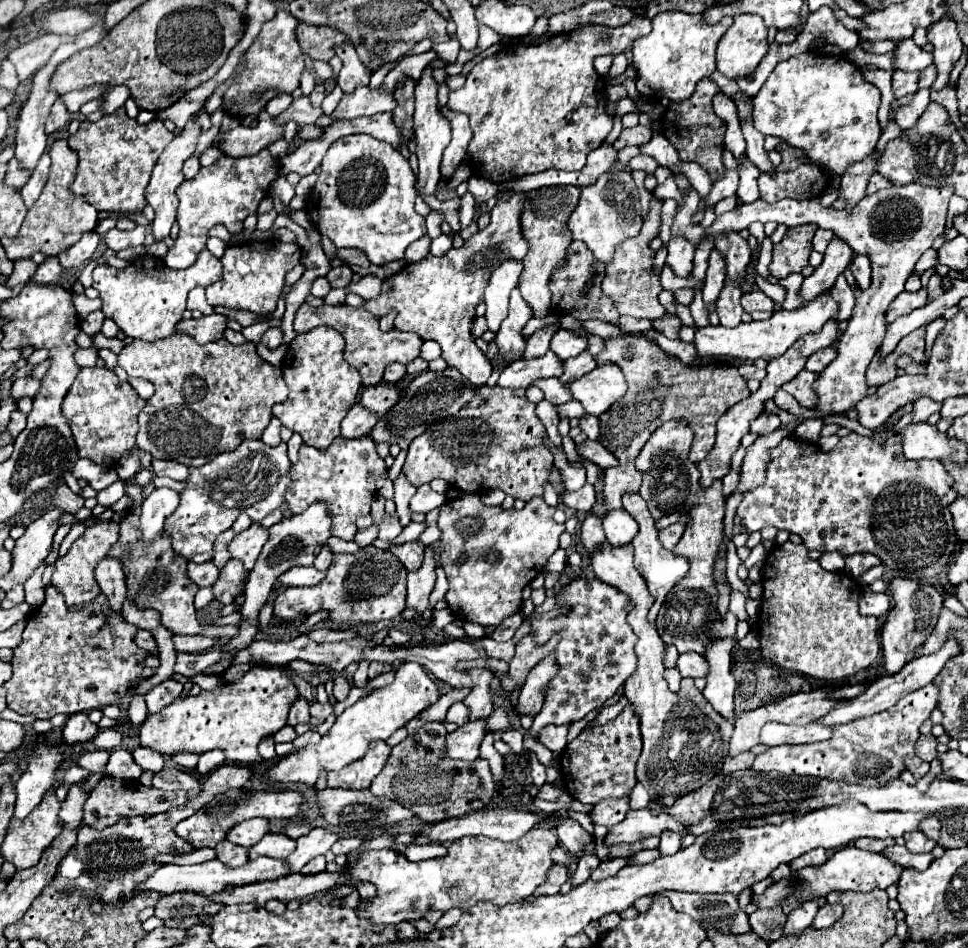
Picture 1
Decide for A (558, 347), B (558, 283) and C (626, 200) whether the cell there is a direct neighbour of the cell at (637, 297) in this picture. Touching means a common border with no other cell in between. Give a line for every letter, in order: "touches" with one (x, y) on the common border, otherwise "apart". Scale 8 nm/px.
A: apart
B: touches (606, 295)
C: touches (625, 240)

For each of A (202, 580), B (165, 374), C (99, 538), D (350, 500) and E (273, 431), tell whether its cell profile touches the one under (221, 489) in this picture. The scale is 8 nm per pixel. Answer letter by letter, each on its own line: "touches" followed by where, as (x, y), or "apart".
A: touches (199, 562)
B: touches (224, 452)
C: apart
D: touches (290, 482)
E: touches (268, 445)

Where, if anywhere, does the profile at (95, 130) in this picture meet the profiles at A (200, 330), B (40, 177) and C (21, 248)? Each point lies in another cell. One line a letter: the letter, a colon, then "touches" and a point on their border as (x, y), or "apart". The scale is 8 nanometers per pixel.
A: apart
B: apart
C: touches (76, 167)

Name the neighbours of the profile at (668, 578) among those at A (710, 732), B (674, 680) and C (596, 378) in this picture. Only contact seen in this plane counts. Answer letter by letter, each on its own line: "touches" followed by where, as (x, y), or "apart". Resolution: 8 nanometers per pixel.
A: touches (645, 583)
B: apart
C: apart

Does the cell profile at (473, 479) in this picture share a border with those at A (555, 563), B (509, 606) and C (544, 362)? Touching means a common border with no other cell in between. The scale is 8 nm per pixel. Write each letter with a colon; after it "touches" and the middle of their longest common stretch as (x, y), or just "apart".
A: apart
B: touches (534, 496)
C: touches (504, 387)

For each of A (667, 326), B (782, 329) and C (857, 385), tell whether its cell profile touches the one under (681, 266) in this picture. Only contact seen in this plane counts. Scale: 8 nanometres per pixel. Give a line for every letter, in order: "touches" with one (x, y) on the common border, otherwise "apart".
A: apart
B: apart
C: touches (686, 240)

